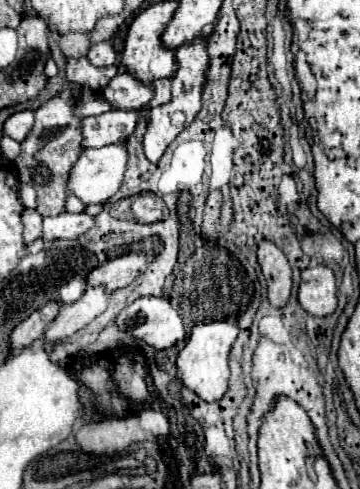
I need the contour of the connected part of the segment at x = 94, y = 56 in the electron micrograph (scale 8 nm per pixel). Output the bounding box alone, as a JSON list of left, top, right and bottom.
[87,41,117,67]

